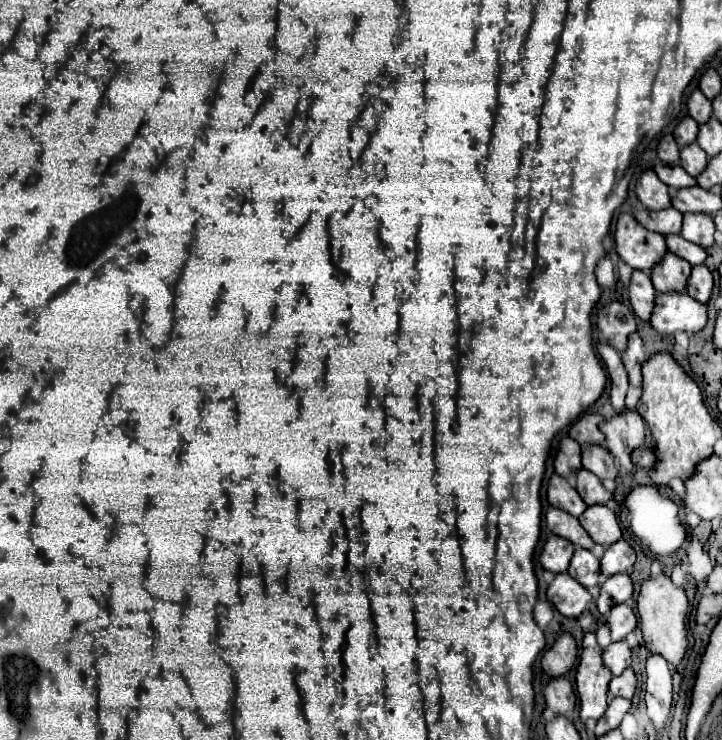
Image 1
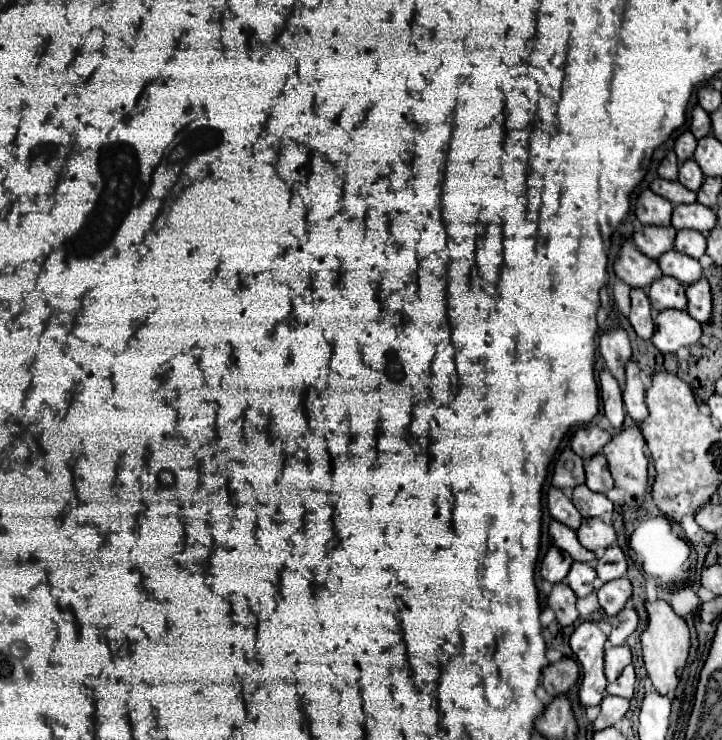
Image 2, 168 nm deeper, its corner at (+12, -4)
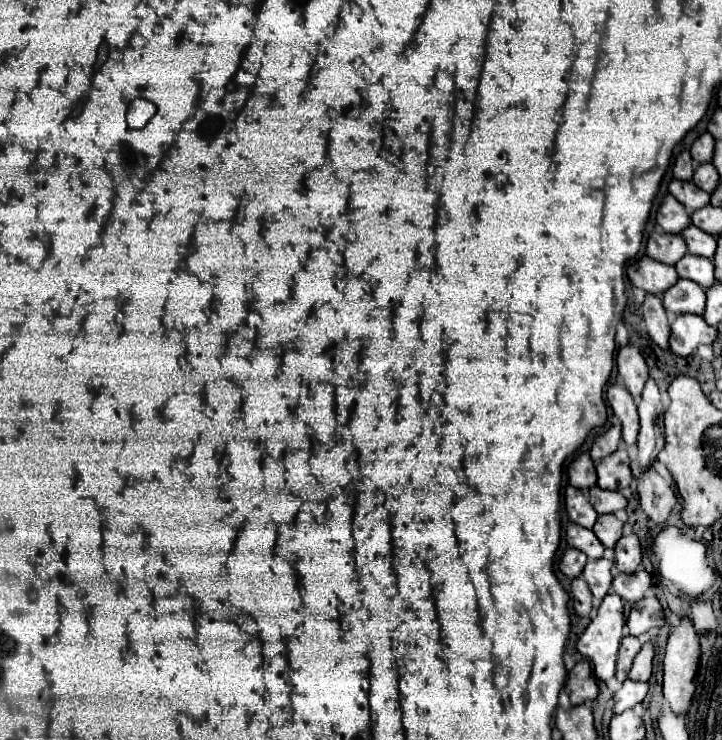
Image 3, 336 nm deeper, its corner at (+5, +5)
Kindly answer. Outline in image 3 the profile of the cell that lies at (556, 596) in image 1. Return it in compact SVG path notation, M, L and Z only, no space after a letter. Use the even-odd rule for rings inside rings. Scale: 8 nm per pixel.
M577 577L573 583L571 583L571 597L573 597L573 607L577 611L577 615L581 617L589 617L589 611L591 611L591 591L585 583L583 577Z

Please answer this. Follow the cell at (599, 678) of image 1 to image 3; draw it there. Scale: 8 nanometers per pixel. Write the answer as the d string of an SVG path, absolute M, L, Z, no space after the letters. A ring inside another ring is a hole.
M609 593L597 617L587 625L585 633L577 641L577 651L593 663L593 671L597 679L611 679L615 675L617 651L623 639L623 599L615 593Z

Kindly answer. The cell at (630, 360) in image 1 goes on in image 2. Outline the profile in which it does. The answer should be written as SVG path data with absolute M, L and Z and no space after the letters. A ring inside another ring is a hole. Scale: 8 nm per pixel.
M634 360L626 362L626 386L624 386L624 406L626 412L632 416L632 420L636 420L636 424L640 424L640 420L644 420L644 416L648 414L646 404L644 404L644 390L646 386L640 380L640 368Z

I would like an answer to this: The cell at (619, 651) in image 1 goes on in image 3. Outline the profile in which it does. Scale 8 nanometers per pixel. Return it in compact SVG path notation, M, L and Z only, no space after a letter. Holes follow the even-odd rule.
M625 637L623 643L621 643L621 649L619 649L619 659L617 659L617 679L623 683L629 675L629 669L631 669L631 663L635 659L635 655L641 651L643 643L639 641L639 637Z

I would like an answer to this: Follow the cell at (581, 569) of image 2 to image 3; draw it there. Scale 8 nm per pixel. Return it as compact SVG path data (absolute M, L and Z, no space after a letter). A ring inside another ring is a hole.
M599 559L599 561L587 561L587 567L583 571L583 579L587 581L591 593L595 599L603 599L609 589L611 589L611 567L613 563L607 559Z

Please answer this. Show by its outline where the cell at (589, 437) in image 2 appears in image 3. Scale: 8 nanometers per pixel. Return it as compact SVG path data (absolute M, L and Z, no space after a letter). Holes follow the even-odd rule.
M611 425L607 431L603 431L601 435L595 437L595 443L591 447L591 459L597 463L603 457L617 451L619 439L621 439L621 425Z

